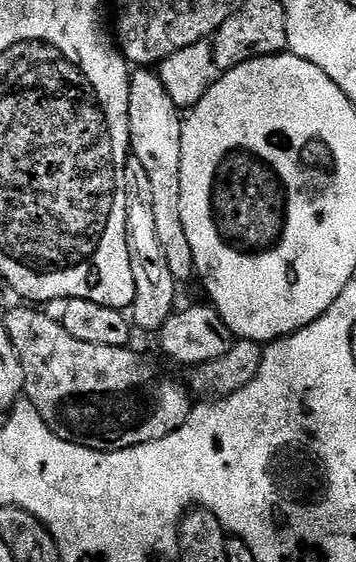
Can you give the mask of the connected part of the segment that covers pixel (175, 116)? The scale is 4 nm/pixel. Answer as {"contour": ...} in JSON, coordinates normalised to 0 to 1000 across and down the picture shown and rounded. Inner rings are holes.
{"contour":[[[430,121],[376,123],[362,135],[362,265],[371,279],[385,281],[413,306],[413,322],[424,327],[424,363],[435,368],[435,413],[447,413],[447,434],[458,434],[458,456],[469,456],[469,477],[480,477],[480,491],[500,505],[520,505],[531,493],[545,493],[553,477],[503,377],[511,222],[511,198],[480,178],[480,171],[469,171],[469,157],[458,157],[449,130]]]}

